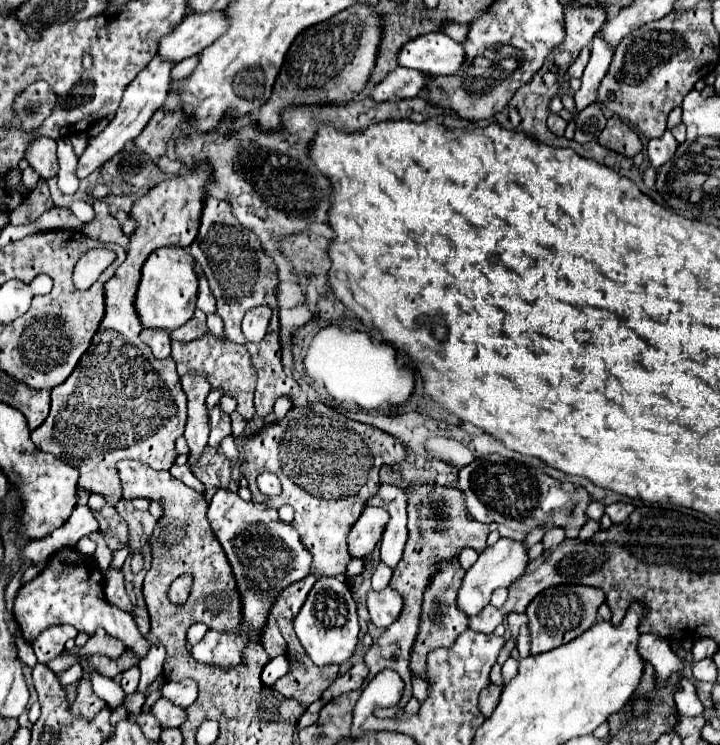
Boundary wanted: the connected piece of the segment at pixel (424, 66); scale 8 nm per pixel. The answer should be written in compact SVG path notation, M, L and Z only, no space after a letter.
M431 32L427 36L419 36L403 46L399 52L399 66L439 74L457 72L467 60L463 44L449 38L445 32Z

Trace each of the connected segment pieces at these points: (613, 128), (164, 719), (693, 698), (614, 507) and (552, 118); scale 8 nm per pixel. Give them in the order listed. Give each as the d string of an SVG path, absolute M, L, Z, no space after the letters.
M609 118L605 130L601 132L601 136L597 138L601 146L615 150L619 154L625 156L635 156L637 152L641 152L641 140L637 136L637 132L633 132L627 124L623 124L617 118Z
M159 698L153 704L151 714L159 720L161 728L177 728L185 720L185 710L179 708L179 706L175 706L175 704L171 704L169 700L163 700L163 698Z
M681 678L681 684L675 692L675 704L681 716L701 716L703 714L703 704L697 696L697 690L687 678Z
M617 502L617 504L609 504L609 506L605 508L605 514L609 514L609 518L611 518L615 524L619 524L619 522L627 520L627 516L629 516L633 510L635 510L633 504L629 504L629 502Z
M549 114L547 126L549 126L549 130L555 132L557 136L563 136L563 132L565 132L565 128L567 128L567 120L563 120L559 114Z

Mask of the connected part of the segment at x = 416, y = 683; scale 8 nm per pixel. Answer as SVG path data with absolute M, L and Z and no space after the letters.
M411 676L411 680L413 680L413 696L419 700L419 702L423 702L425 700L425 696L427 696L427 682L423 680L423 678L419 678L419 676Z

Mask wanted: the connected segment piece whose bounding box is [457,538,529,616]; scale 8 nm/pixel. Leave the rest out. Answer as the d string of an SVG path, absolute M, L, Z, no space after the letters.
M499 538L493 546L487 546L479 554L479 560L467 570L463 584L459 588L459 594L457 594L459 608L463 608L463 612L467 612L467 616L479 614L489 604L493 590L497 590L501 586L507 588L515 580L519 580L519 576L523 576L523 572L527 570L527 564L529 564L529 556L527 556L525 542L511 540L511 538Z

